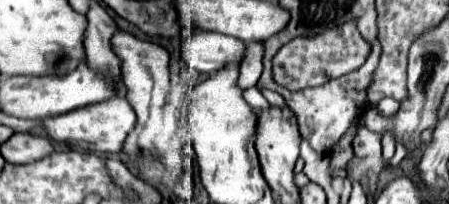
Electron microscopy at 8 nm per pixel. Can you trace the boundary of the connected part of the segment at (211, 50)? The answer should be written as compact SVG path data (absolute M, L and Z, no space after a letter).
M194 32L182 46L182 56L190 68L214 74L230 64L242 64L246 44L218 32Z

